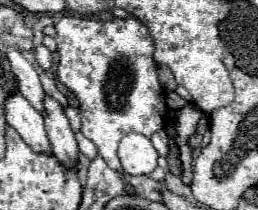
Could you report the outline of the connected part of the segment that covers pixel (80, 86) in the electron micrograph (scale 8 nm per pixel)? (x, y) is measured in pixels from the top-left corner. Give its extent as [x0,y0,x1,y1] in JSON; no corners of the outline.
[56,16,166,194]

